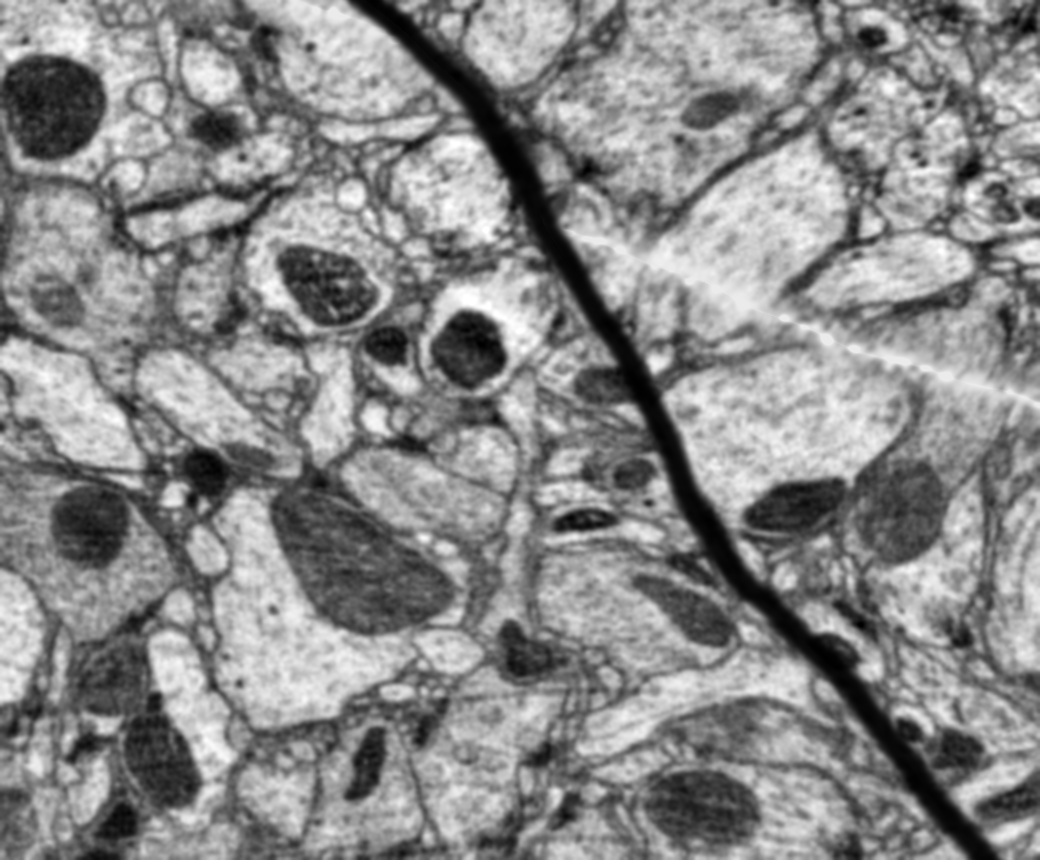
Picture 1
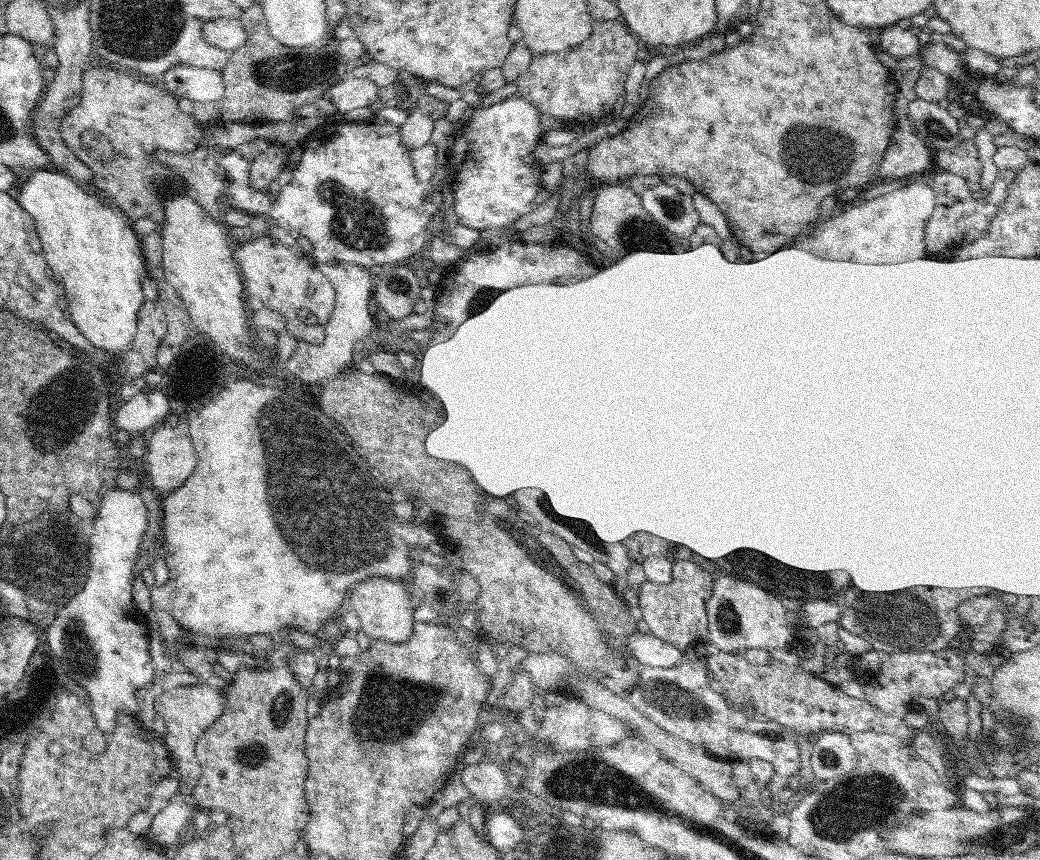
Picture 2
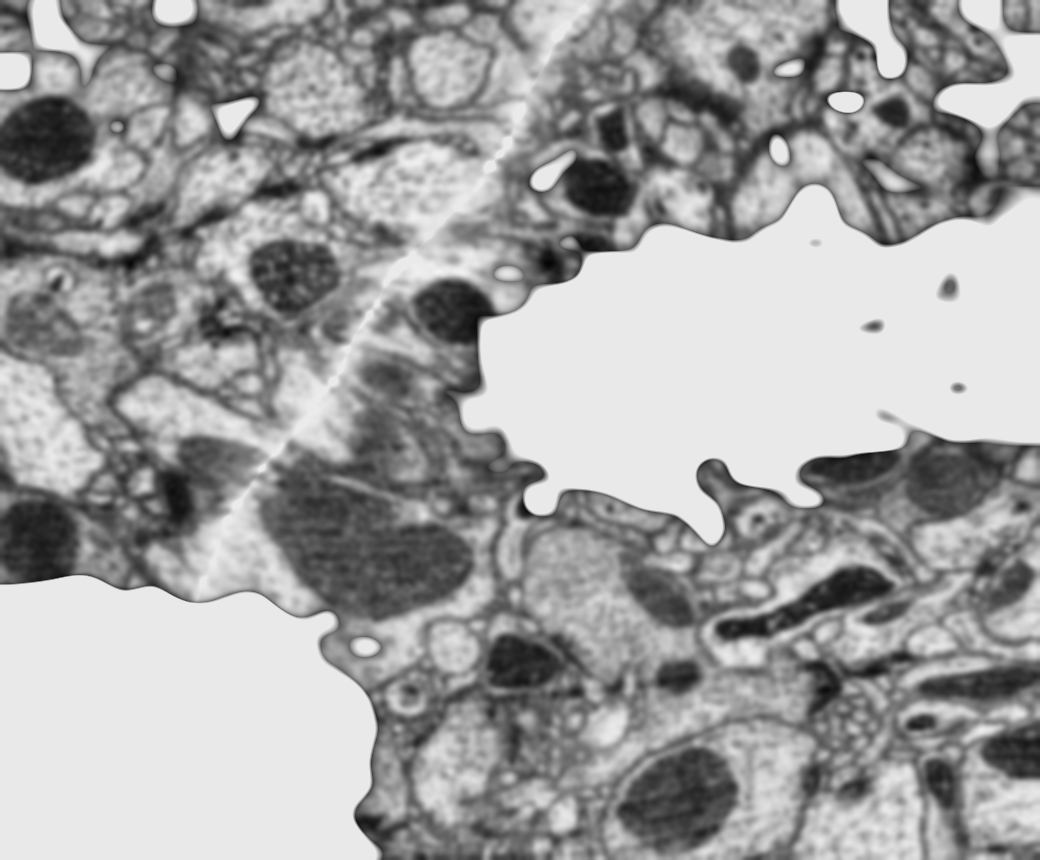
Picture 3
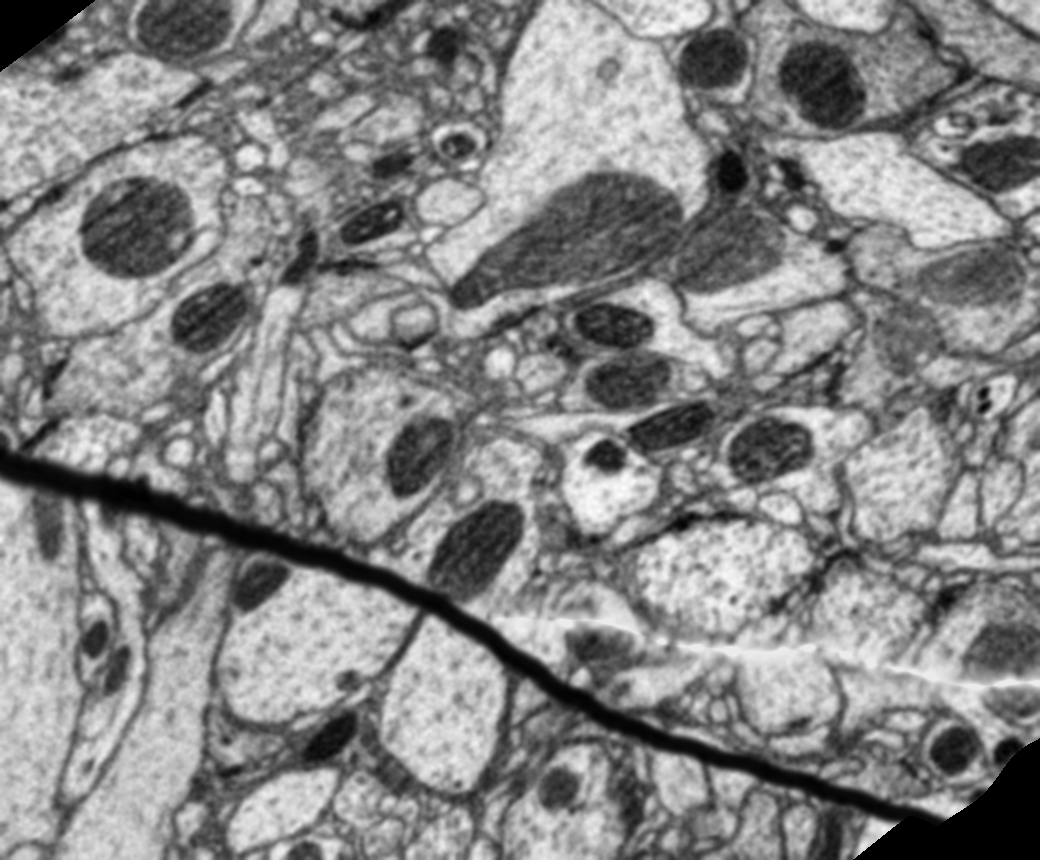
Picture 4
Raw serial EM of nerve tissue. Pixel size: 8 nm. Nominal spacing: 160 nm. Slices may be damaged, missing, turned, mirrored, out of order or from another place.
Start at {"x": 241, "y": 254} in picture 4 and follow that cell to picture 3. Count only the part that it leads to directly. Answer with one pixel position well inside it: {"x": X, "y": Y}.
{"x": 612, "y": 617}

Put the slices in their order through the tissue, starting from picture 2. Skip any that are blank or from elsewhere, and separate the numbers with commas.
2, 1, 3, 4

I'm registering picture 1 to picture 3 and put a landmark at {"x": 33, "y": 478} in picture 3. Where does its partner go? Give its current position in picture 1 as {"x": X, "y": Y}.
{"x": 90, "y": 467}

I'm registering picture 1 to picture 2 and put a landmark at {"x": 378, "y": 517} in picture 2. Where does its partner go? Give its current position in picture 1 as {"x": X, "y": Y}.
{"x": 409, "y": 581}

